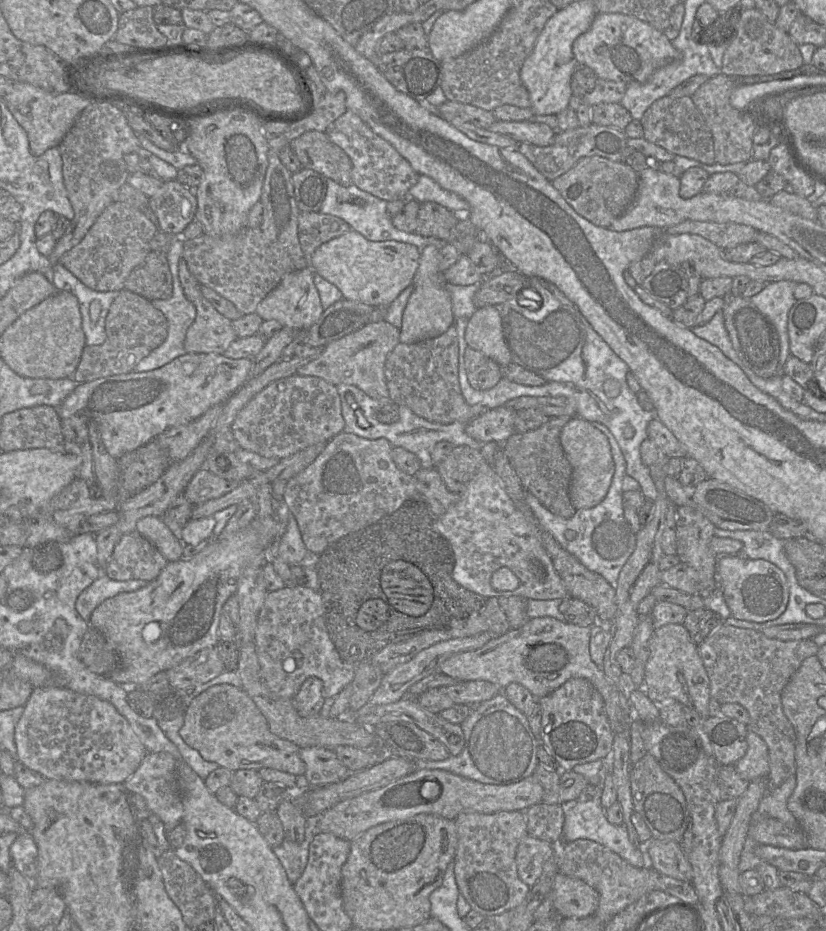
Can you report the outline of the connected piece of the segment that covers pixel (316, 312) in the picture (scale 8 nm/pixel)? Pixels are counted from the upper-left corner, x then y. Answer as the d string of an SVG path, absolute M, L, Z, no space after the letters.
M306 267L285 275L281 282L258 304L255 313L263 321L277 320L283 327L294 330L310 328L320 319L324 311L313 281L314 273L310 267Z

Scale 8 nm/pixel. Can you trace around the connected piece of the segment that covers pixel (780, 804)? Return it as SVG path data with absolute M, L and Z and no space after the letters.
M796 773L790 776L782 785L775 789L768 789L762 798L758 811L786 824L791 829L800 829L800 826L789 811L787 803L796 787Z

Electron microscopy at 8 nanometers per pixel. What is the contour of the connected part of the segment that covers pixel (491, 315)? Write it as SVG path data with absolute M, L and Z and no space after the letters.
M496 306L477 308L469 318L465 340L469 347L482 352L501 367L512 363L504 340L501 316Z

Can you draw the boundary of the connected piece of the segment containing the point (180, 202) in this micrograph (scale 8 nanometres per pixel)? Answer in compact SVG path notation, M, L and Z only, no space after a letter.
M177 180L164 181L155 195L149 197L150 208L158 222L158 229L180 235L195 220L197 199L194 189Z

